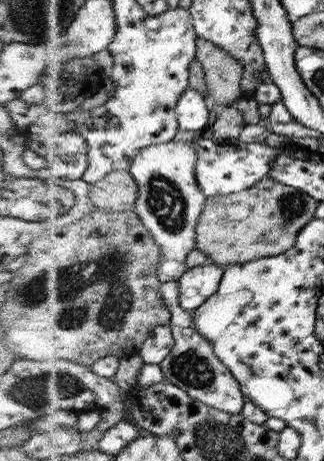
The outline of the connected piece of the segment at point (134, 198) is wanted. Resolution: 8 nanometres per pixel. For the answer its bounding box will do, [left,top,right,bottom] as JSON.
[85,170,141,212]

